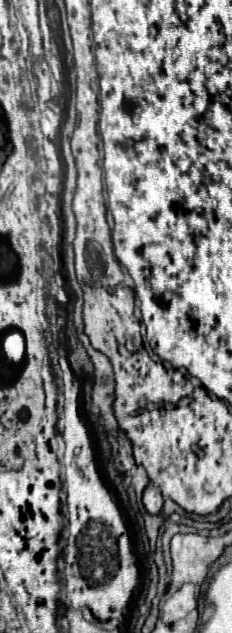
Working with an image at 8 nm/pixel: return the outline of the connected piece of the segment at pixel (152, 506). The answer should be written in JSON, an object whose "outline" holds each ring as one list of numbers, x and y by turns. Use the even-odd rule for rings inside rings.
{"outline":[[148,485,148,487,144,489,142,503,144,503,144,507,146,507,146,511,148,511,150,515,158,515,158,513,162,511,164,497,162,497,162,493,160,493,158,489,154,489,152,485]]}

